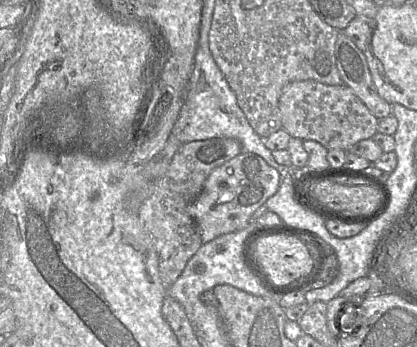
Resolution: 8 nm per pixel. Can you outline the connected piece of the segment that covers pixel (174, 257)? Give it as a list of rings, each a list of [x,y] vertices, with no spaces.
[[[216,137],[183,143],[166,173],[155,182],[152,194],[140,207],[139,218],[153,238],[159,257],[159,275],[167,295],[187,262],[203,244],[199,227],[188,213],[188,206],[199,197],[212,170],[242,151],[240,142],[233,138]]]

